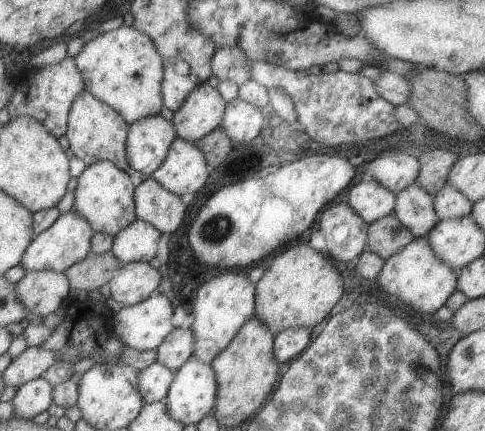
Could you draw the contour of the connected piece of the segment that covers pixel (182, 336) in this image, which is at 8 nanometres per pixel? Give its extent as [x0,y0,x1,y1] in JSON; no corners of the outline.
[157,328,194,372]

